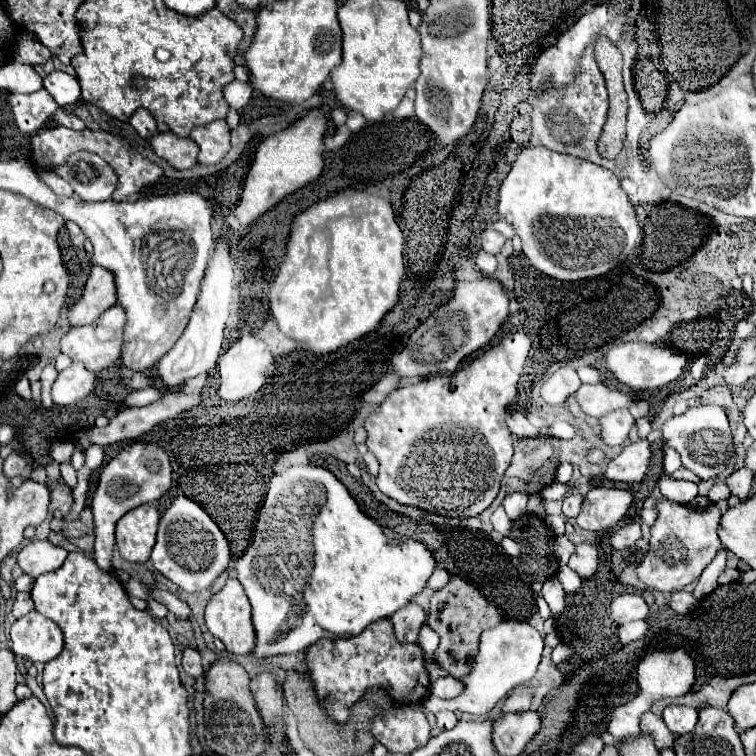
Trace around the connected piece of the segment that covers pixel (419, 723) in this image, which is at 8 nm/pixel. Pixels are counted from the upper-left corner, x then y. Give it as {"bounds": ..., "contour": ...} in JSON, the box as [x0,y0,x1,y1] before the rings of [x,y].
{"bounds":[372,706,430,754],"contour":[[[392,706],[382,716],[372,718],[372,734],[388,752],[412,754],[430,740],[426,716],[412,706]]]}

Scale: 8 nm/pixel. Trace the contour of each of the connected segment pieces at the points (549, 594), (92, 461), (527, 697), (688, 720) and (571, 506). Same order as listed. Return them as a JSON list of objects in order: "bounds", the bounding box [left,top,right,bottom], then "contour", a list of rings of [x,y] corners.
[{"bounds":[542,578,566,618],"contour":[[[550,578],[550,580],[544,582],[542,596],[546,598],[546,602],[548,602],[548,606],[550,606],[552,618],[555,618],[564,611],[566,607],[566,593],[558,578]]]},{"bounds":[86,446,104,470],"contour":[[[90,446],[86,450],[86,466],[90,470],[96,470],[104,462],[104,448],[102,446]]]},{"bounds":[504,688,532,712],"contour":[[[518,688],[514,690],[506,700],[504,700],[504,712],[518,712],[518,710],[528,710],[532,704],[532,688]]]},{"bounds":[662,706,698,734],"contour":[[[668,706],[662,714],[666,726],[676,734],[688,734],[694,730],[696,722],[698,722],[698,710],[688,708],[688,706]]]},{"bounds":[562,494,582,520],"contour":[[[568,494],[562,502],[562,514],[568,518],[568,520],[574,520],[580,512],[580,506],[582,506],[582,496],[580,494]]]}]

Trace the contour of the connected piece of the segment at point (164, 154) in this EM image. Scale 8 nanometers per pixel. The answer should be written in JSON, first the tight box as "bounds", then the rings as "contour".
{"bounds":[150,132,198,170],"contour":[[[164,132],[152,136],[150,146],[156,156],[166,160],[176,170],[186,170],[196,164],[198,144],[194,144],[190,138],[180,138],[172,132]]]}

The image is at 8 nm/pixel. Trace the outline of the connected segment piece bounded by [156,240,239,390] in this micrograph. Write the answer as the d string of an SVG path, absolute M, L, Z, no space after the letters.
M224 240L216 242L210 266L206 270L206 276L202 280L198 302L192 310L192 318L184 330L182 340L172 346L172 350L158 362L156 370L160 380L168 390L184 386L190 378L196 378L202 372L212 370L218 365L218 359L222 352L222 338L224 338L224 324L228 320L230 312L236 312L239 303L239 292L234 285L234 270L230 262L228 244Z

